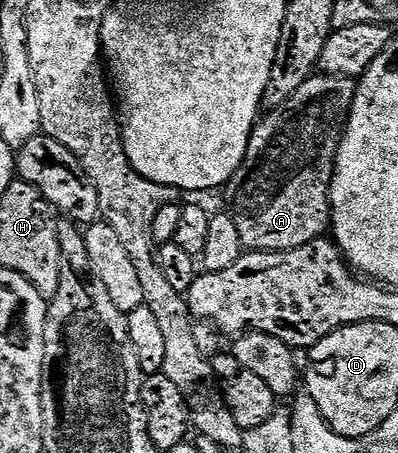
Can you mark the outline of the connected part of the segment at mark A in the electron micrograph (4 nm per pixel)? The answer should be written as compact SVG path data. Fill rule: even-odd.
M315 73L286 103L285 113L274 123L274 140L262 155L258 141L251 142L246 150L240 169L230 178L229 214L234 216L240 241L247 252L287 251L300 249L308 241L323 238L331 230L330 225L330 179L334 175L334 159L342 143L342 132L346 129L347 116L318 115L317 107L334 91L335 80L325 73Z

